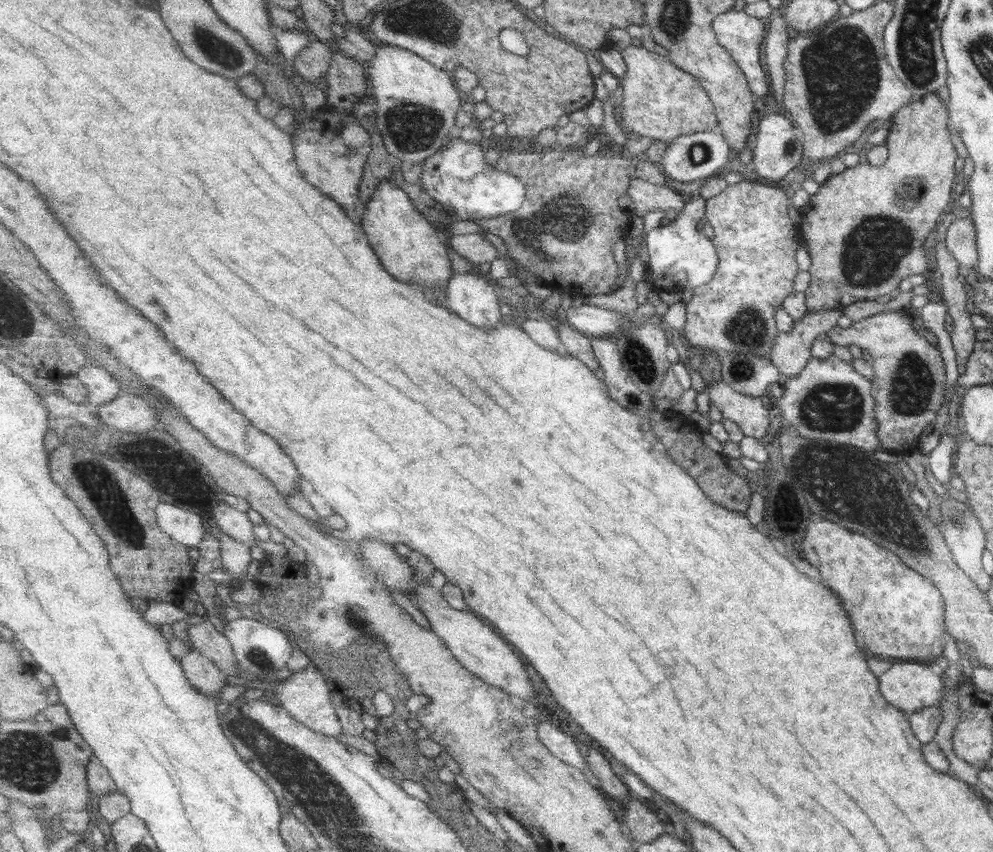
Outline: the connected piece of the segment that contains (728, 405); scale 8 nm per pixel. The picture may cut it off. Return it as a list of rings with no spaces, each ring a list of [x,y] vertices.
[[[723,379],[708,384],[711,403],[722,412],[722,417],[740,427],[743,436],[762,440],[770,426],[768,405],[762,406],[760,398],[736,392]]]

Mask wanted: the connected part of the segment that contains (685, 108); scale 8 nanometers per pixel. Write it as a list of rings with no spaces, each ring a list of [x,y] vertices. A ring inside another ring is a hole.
[[[639,42],[623,50],[623,55],[629,66],[628,74],[621,80],[622,93],[618,96],[623,108],[618,116],[623,119],[623,127],[669,144],[680,136],[696,132],[722,134],[714,102],[699,78],[680,68],[670,56],[648,50]]]

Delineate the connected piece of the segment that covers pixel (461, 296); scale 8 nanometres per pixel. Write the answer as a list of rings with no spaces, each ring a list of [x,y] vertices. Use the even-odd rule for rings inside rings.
[[[455,274],[448,286],[451,309],[478,328],[499,327],[507,319],[502,315],[502,301],[486,275]]]

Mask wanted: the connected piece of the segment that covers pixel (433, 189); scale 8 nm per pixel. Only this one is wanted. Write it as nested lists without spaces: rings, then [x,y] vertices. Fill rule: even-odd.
[[[452,138],[448,140],[448,146],[441,149],[434,157],[421,164],[424,169],[423,179],[418,186],[421,191],[425,191],[436,202],[448,209],[450,214],[454,214],[453,220],[471,220],[481,218],[494,218],[506,216],[506,214],[519,211],[527,200],[527,185],[520,178],[510,176],[506,172],[500,172],[496,166],[490,166],[486,161],[486,151],[481,144],[472,144],[462,138]]]

